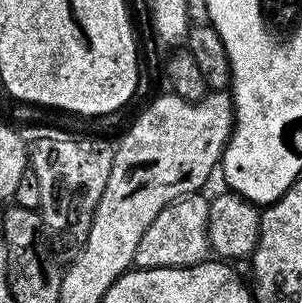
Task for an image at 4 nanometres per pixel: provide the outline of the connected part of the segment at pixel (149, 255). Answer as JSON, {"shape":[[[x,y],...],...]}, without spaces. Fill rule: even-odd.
{"shape":[[[202,194],[193,196],[181,196],[179,200],[174,200],[160,214],[156,214],[156,219],[152,221],[152,226],[144,230],[144,238],[140,238],[140,246],[136,246],[134,255],[134,268],[191,268],[193,264],[201,264],[207,259],[210,252],[208,242],[208,210],[210,200]]]}

